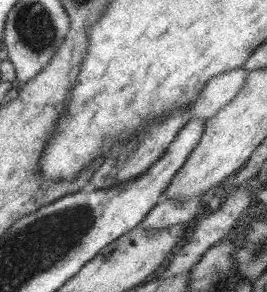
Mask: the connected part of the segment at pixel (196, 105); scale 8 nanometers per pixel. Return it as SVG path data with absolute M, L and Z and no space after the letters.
M240 67L210 77L202 91L198 92L198 99L192 103L193 116L206 119L211 112L231 102L244 85L246 76L248 71Z

